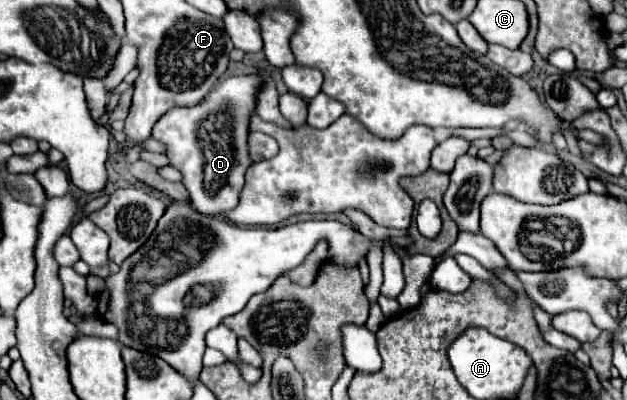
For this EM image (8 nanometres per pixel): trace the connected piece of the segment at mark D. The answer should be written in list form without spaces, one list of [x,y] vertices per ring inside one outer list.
[[[257,75],[225,77],[203,103],[195,107],[175,107],[167,111],[153,127],[153,137],[167,145],[171,165],[183,173],[183,185],[199,213],[221,215],[235,209],[239,203],[245,171],[251,165],[247,135],[249,117],[255,111],[259,87],[261,79]]]

